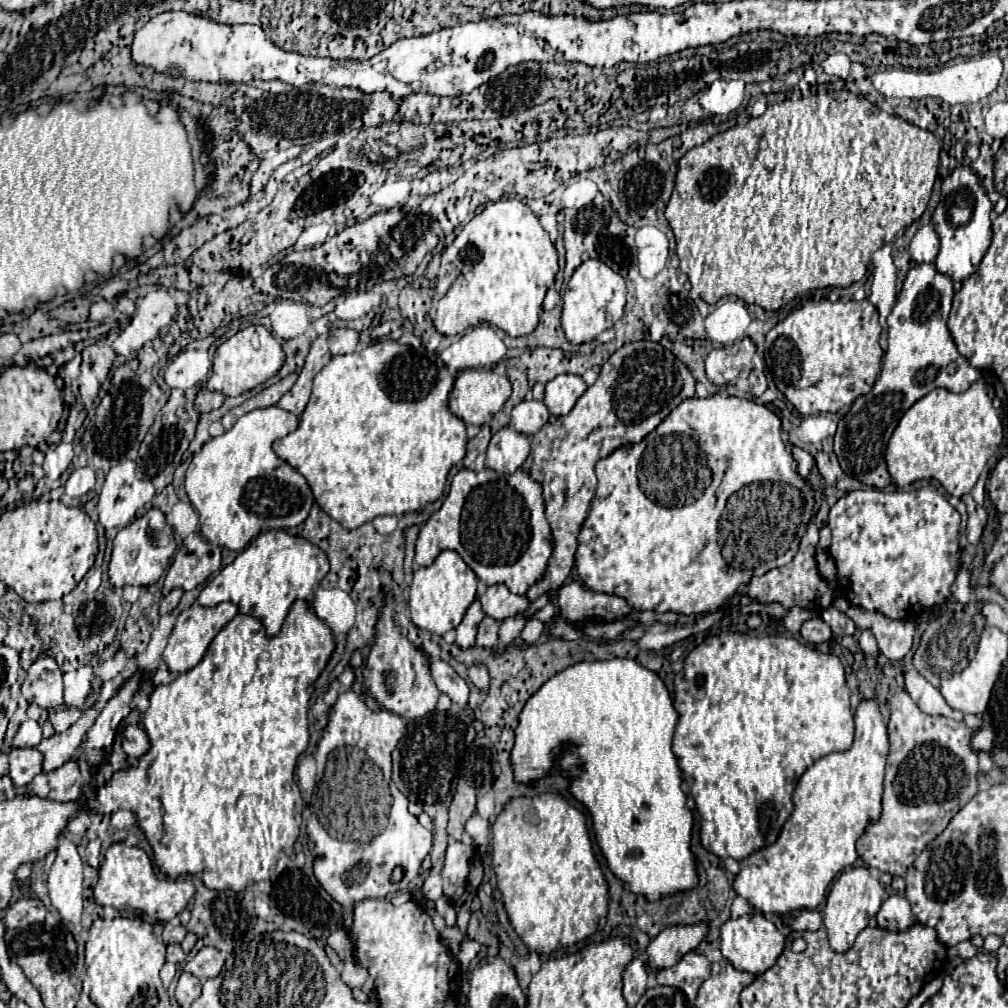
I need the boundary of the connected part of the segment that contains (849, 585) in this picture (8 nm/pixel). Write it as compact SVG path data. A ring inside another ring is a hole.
M934 485L918 491L860 489L838 499L830 509L830 555L838 569L840 593L856 607L878 611L890 619L916 619L922 611L944 603L960 567L960 513L938 493Z

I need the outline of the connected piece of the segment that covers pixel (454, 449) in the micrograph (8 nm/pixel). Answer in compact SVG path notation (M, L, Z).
M382 341L382 343L368 345L362 351L354 351L354 353L348 353L348 355L338 355L314 377L312 395L310 395L310 401L308 401L302 417L300 417L298 429L288 433L282 439L276 439L272 449L282 461L292 465L296 471L300 471L300 475L304 475L304 479L308 481L320 509L326 511L338 523L342 523L346 529L356 529L358 525L368 523L368 521L372 521L380 515L400 517L404 513L416 511L416 509L436 501L444 493L446 475L448 475L450 467L456 465L466 455L466 441L468 441L466 425L464 425L462 419L458 419L456 415L452 415L448 411L448 393L450 393L452 387L454 387L454 377L446 371L446 367L442 365L442 361L438 357L428 357L424 353L418 353L412 347L400 345L398 341Z

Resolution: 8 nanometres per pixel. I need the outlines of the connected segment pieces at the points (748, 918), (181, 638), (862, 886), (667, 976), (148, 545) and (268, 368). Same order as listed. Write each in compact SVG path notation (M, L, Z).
M750 913L738 919L730 919L720 929L720 951L738 971L760 975L776 963L782 949L784 949L784 935L774 927L772 921L768 921L760 913Z
M230 601L226 603L218 603L214 607L202 607L198 603L194 603L192 607L184 609L180 615L178 615L178 623L168 639L168 645L162 653L162 659L164 663L168 665L170 673L174 675L180 675L180 673L186 673L188 669L192 669L196 663L200 663L200 659L204 657L210 641L216 637L216 633L238 613L238 607Z
M852 867L848 871L844 871L834 881L834 885L828 893L828 899L826 899L826 907L822 911L823 926L826 927L830 947L838 953L850 949L856 935L868 925L868 919L870 919L868 913L878 913L882 901L884 901L884 887L880 885L878 877L874 877L870 873L870 869Z
M690 951L680 959L678 965L656 971L656 979L658 979L658 985L670 985L680 989L686 995L686 1001L692 1005L698 987L702 985L704 979L710 977L710 969L712 969L712 963L704 955Z
M154 507L154 509L146 511L142 517L134 519L132 525L126 525L122 531L118 531L118 535L112 543L112 559L110 559L110 571L108 571L110 583L114 587L154 585L166 571L174 551L176 551L174 531L166 523L164 513Z
M250 325L220 343L216 347L212 363L214 367L210 379L206 381L206 389L234 397L266 383L272 375L276 375L276 371L284 365L284 351L268 329L264 329L262 325Z

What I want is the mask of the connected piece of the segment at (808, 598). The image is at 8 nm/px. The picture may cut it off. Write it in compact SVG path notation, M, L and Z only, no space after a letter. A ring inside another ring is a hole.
M814 523L808 525L806 535L800 541L800 549L794 555L794 559L778 569L770 569L766 575L762 577L752 577L752 581L746 585L744 593L758 599L760 603L770 603L770 601L778 601L784 605L784 609L788 611L790 607L798 605L798 607L806 607L814 613L822 613L826 607L832 605L834 593L828 587L828 583L820 577L818 567L816 567L816 545L818 545L818 527Z

